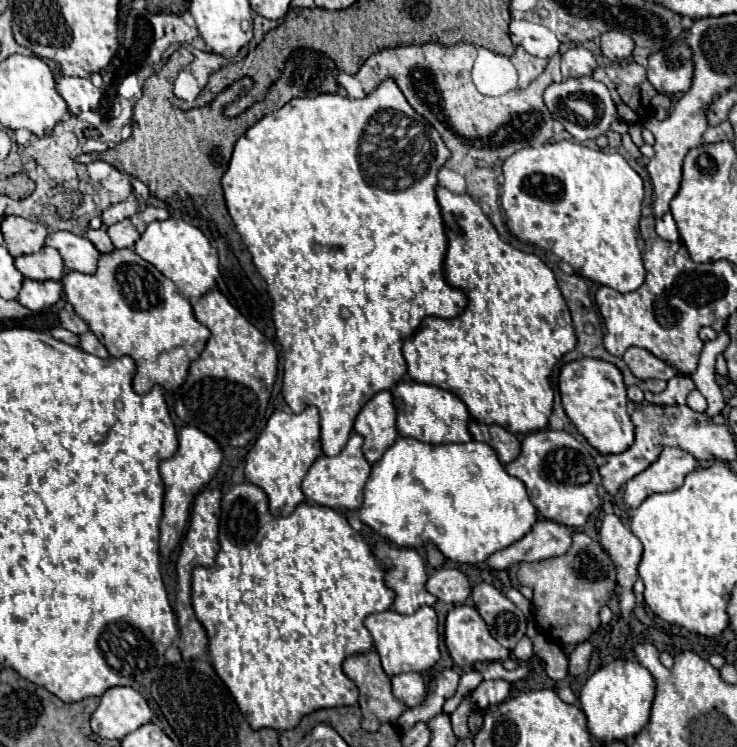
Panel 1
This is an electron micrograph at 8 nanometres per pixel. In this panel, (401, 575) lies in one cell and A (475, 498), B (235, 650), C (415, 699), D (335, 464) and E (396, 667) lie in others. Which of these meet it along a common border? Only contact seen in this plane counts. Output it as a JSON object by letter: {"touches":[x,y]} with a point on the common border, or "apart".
{"A":{"touches":[400,546]},"B":{"touches":[384,576]},"C":"apart","D":"apart","E":{"touches":[414,612]}}

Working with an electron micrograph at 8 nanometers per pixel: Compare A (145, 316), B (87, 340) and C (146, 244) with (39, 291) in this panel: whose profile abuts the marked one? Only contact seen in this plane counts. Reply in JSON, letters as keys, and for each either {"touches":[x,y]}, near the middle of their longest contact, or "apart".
{"A":{"touches":[62,287]},"B":"apart","C":"apart"}

